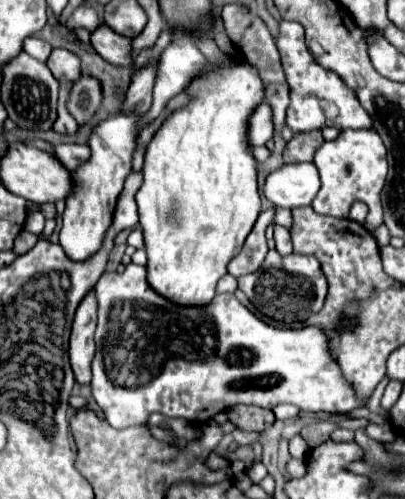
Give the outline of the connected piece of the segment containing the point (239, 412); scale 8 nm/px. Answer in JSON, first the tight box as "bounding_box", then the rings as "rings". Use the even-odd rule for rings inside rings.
{"bounding_box":[227,405,275,431],"rings":[[[235,405],[227,411],[229,421],[241,431],[265,431],[275,423],[275,415],[269,409],[261,409],[255,405]]]}

